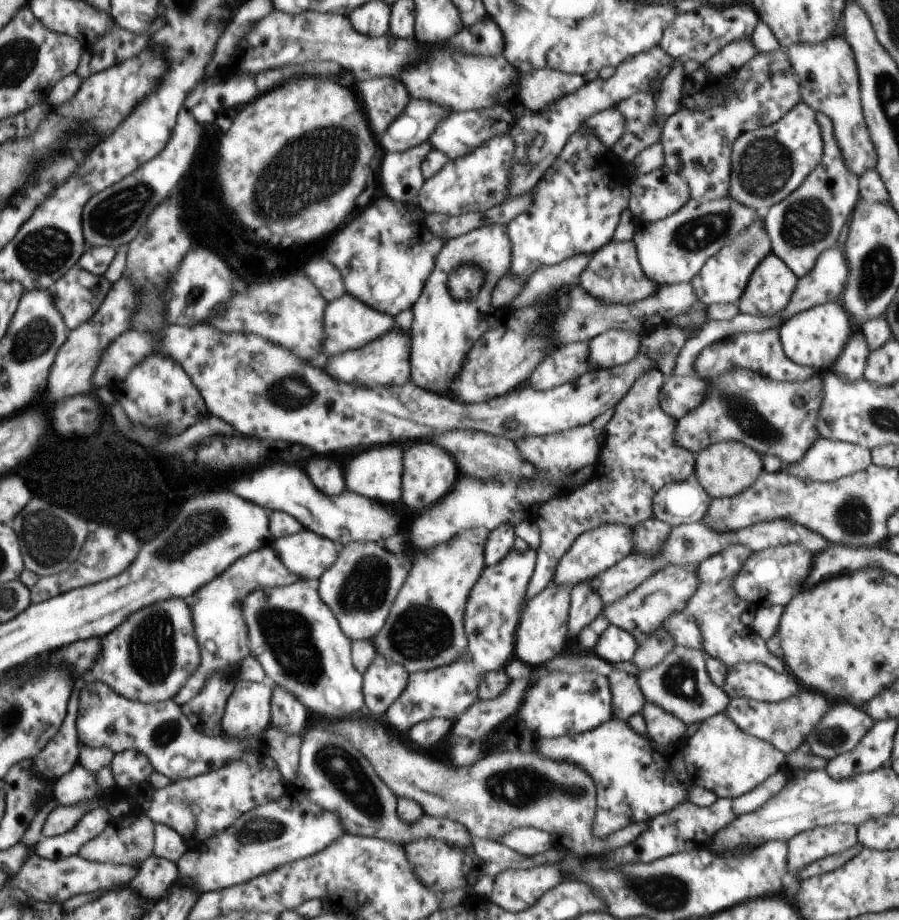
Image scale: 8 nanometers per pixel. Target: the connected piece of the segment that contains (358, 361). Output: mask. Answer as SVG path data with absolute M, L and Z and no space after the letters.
M397 325L394 330L376 338L362 348L348 350L342 354L336 354L334 358L327 358L326 366L323 370L334 378L336 382L346 382L352 386L362 386L364 388L376 388L377 386L388 386L388 384L404 384L410 378L410 342L412 336L410 332L402 332Z

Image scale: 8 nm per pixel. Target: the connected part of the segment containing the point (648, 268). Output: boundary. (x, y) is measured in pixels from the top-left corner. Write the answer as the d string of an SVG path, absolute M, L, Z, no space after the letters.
M728 195L718 201L702 203L692 198L663 220L641 221L635 224L633 238L641 270L656 285L691 283L711 257L729 246L737 235L750 229L760 216L752 208L734 201Z

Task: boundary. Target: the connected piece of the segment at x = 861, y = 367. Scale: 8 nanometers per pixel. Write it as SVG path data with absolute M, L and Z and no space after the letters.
M852 332L831 371L847 381L858 381L863 378L868 356L869 345L865 337L861 332Z

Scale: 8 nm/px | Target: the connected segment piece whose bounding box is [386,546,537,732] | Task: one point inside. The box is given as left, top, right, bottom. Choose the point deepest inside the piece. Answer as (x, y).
(492, 611)

